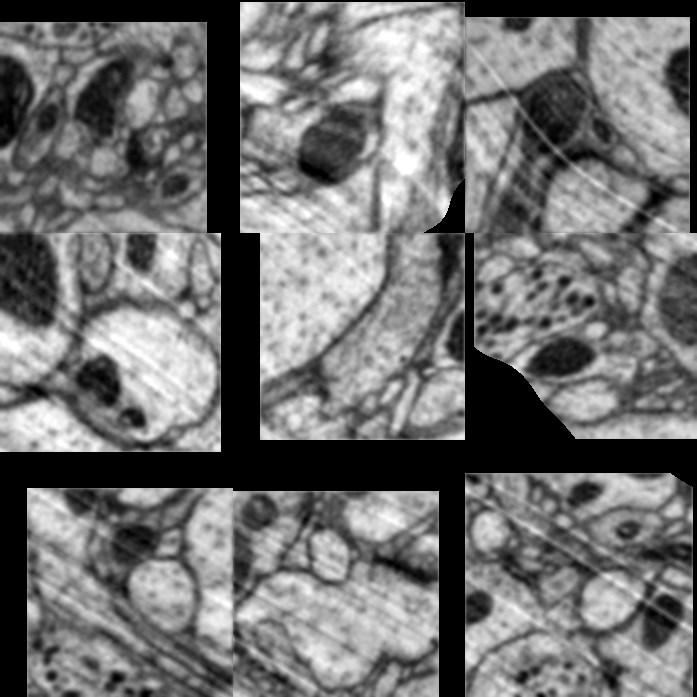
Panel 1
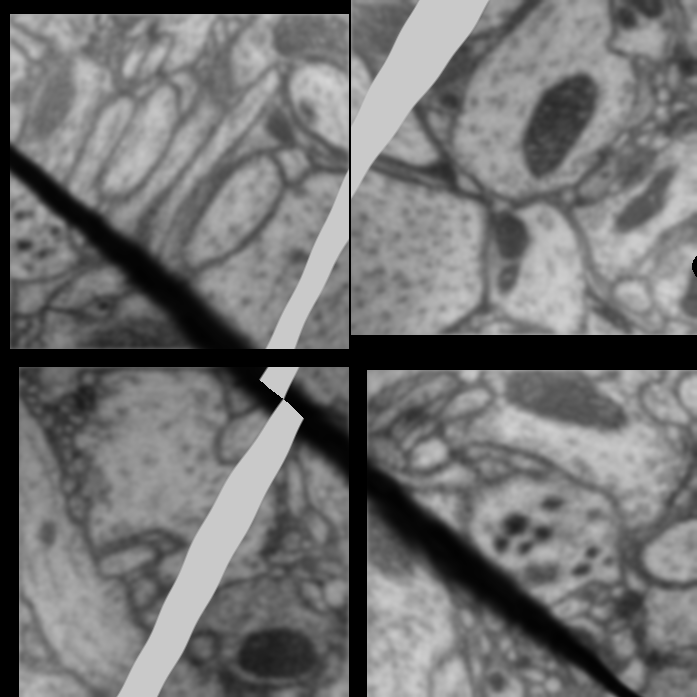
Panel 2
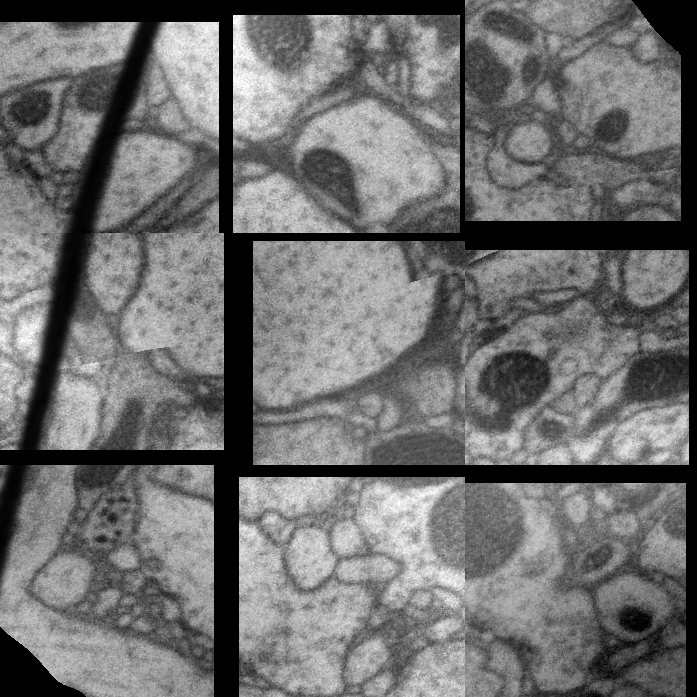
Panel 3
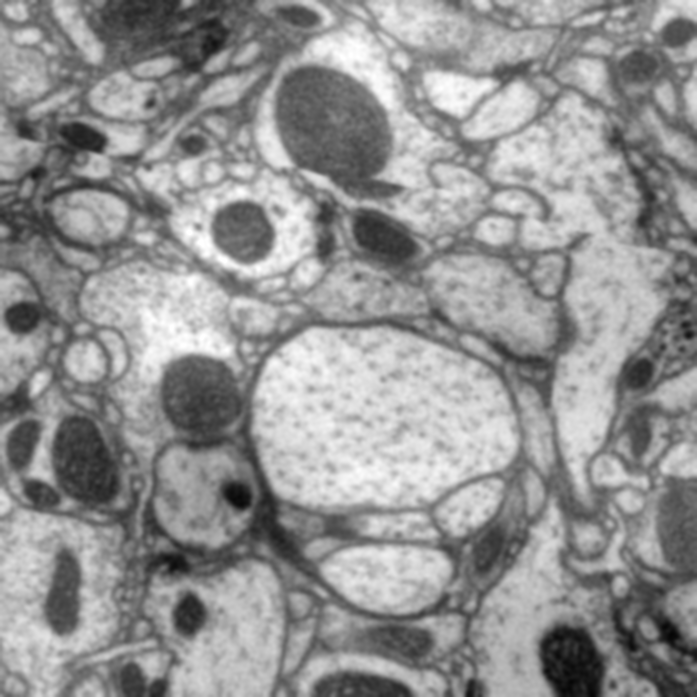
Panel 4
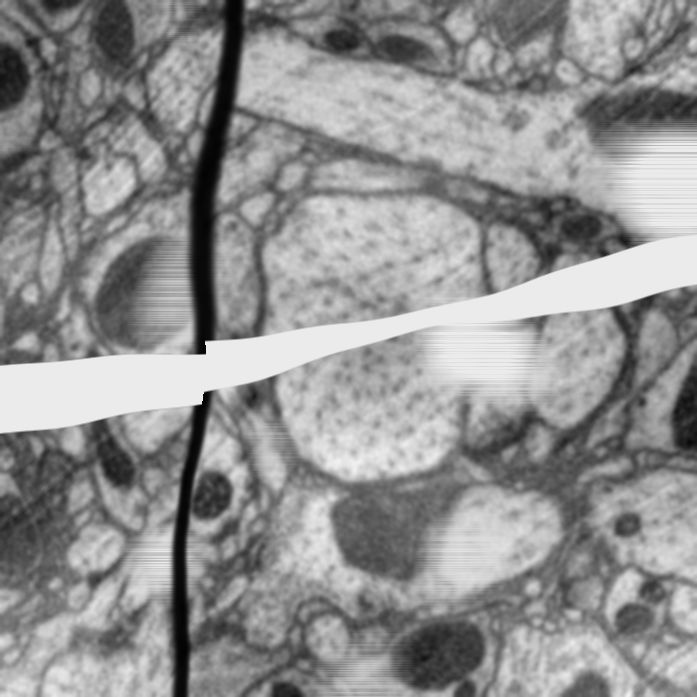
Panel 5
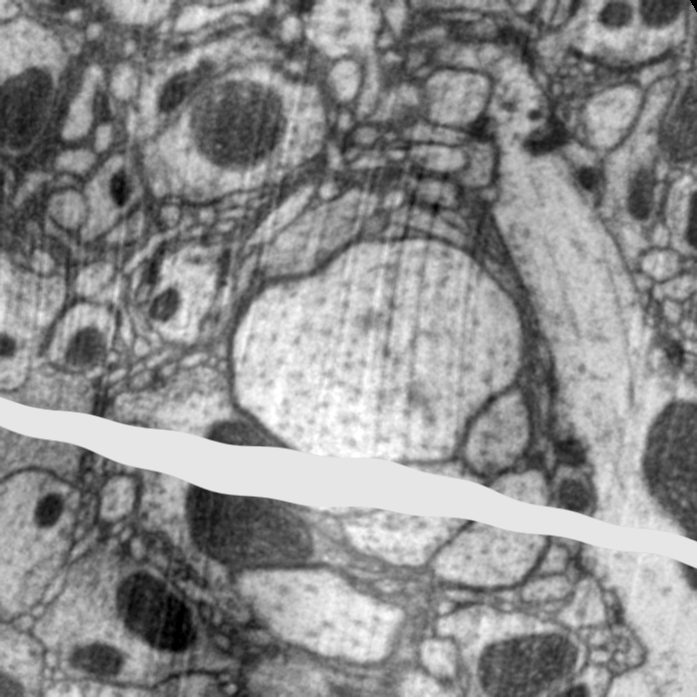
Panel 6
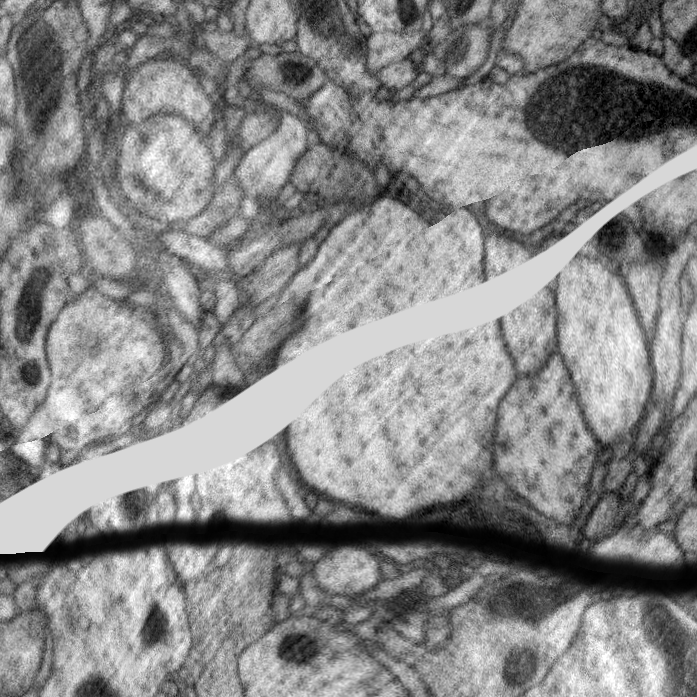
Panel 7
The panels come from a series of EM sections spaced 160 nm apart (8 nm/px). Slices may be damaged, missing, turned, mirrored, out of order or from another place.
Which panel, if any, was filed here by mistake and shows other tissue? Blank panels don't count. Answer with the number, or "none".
none

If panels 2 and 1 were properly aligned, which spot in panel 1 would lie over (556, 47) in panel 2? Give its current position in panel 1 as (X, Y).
(618, 43)

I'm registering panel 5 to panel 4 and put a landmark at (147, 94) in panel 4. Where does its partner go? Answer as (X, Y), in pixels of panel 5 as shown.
(106, 533)

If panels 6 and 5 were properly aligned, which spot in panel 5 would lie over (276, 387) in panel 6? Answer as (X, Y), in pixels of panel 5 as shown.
(345, 443)

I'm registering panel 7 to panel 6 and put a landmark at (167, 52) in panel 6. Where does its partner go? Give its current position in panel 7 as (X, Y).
(2, 375)

